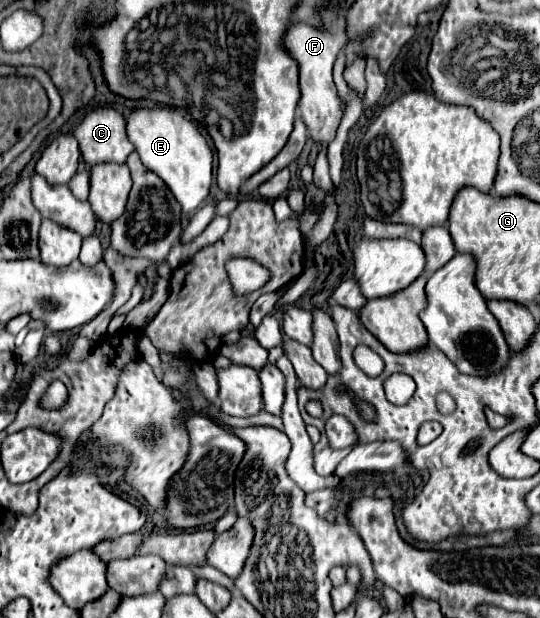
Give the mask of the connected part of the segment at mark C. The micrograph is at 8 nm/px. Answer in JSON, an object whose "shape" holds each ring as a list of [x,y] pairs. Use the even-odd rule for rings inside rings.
{"shape":[[[97,106],[75,128],[79,150],[89,166],[99,162],[123,164],[133,152],[133,144],[125,132],[125,118],[115,108]]]}

